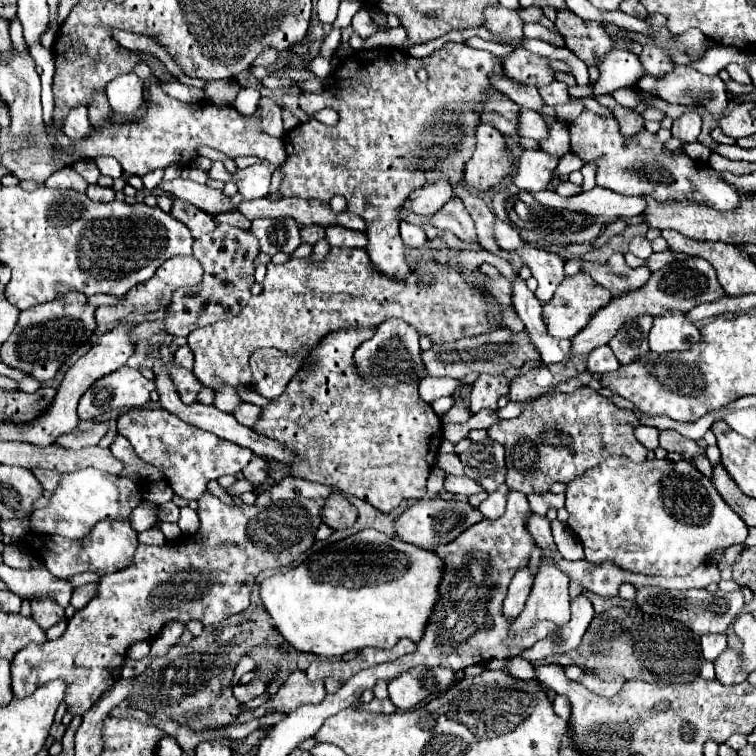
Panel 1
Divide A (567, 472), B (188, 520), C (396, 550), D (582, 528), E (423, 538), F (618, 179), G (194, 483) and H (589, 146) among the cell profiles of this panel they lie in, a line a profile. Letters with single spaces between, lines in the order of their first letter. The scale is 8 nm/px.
A
B
C
D
E
F H
G

